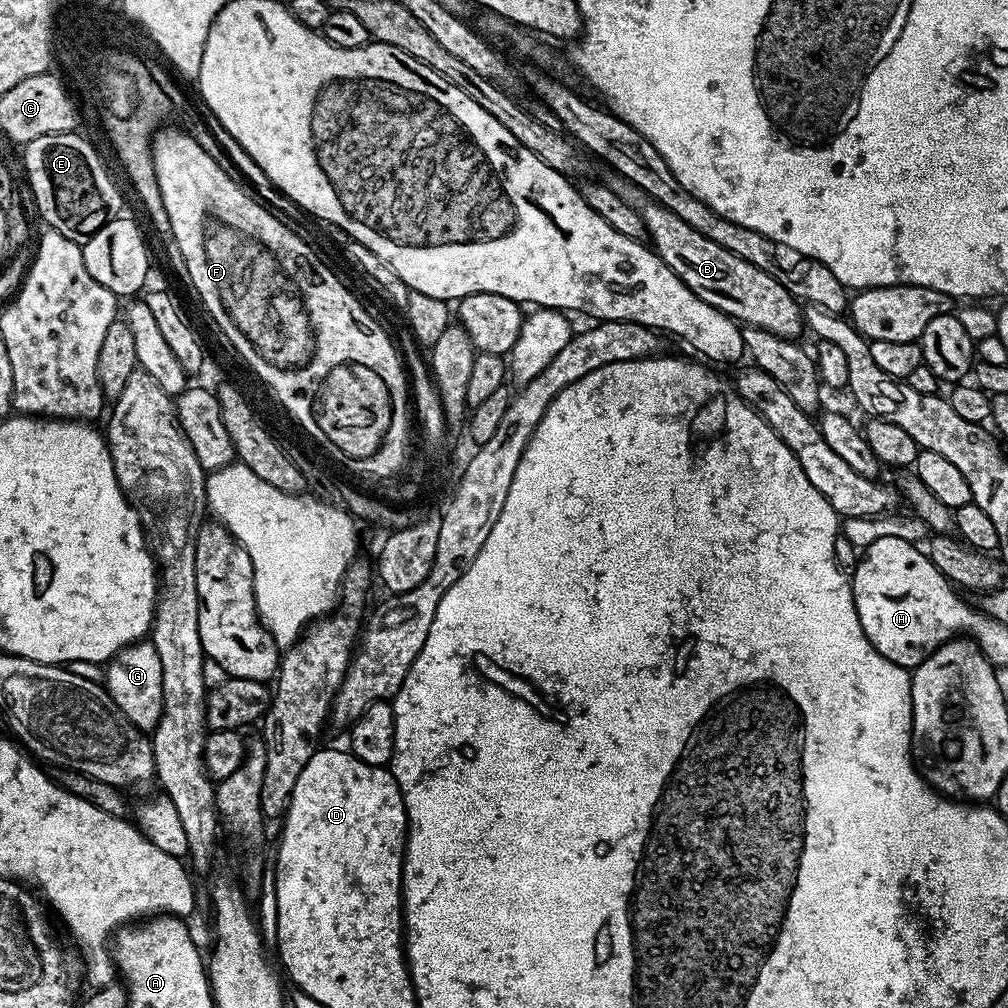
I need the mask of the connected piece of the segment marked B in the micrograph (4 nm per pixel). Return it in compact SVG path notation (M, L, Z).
M613 175L611 179L607 181L608 188L614 190L623 201L639 209L645 235L649 238L653 251L698 298L737 323L768 330L779 337L795 340L800 338L799 335L804 331L803 309L780 282L759 270L753 263L746 262L716 242L711 242L656 201L647 200L645 193L625 178Z

